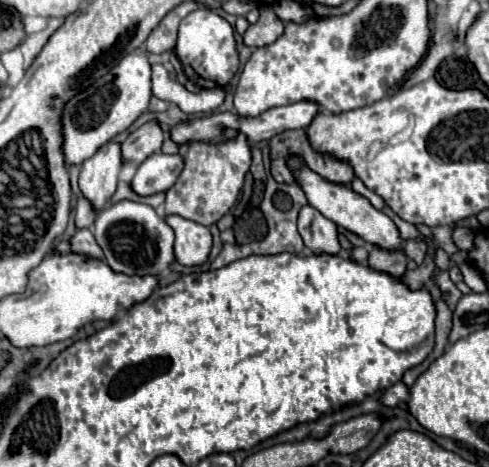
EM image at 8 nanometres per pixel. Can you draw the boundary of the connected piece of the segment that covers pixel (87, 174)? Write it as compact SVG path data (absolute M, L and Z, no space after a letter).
M115 142L105 144L93 158L83 162L79 190L91 202L95 212L101 212L115 194L121 166L121 148Z

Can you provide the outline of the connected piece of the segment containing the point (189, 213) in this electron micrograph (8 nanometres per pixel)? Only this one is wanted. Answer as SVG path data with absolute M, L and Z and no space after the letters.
M239 136L235 142L225 144L191 144L185 156L185 168L177 182L165 192L165 216L177 214L187 220L193 220L203 226L215 224L225 216L235 204L245 174L251 166L251 150L245 136Z

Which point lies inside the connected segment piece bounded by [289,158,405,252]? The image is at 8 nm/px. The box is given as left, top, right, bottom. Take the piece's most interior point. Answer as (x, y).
(340, 204)

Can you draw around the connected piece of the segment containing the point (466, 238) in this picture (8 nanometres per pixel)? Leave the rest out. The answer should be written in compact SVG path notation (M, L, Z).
M455 228L453 232L453 242L457 244L457 248L461 250L471 250L473 248L473 232L469 228Z

